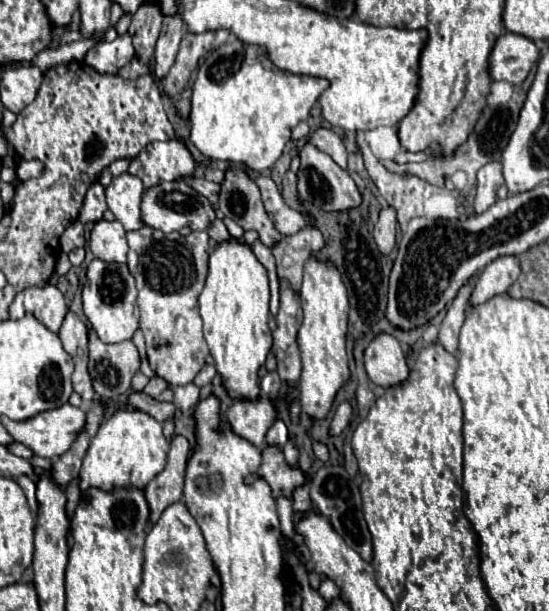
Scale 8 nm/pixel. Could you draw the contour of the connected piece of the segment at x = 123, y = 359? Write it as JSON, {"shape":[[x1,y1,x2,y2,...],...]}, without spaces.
{"shape":[[88,330,88,372,92,386,102,400,124,396,130,390,130,380,140,368,138,350,132,340,104,344,96,332]]}

